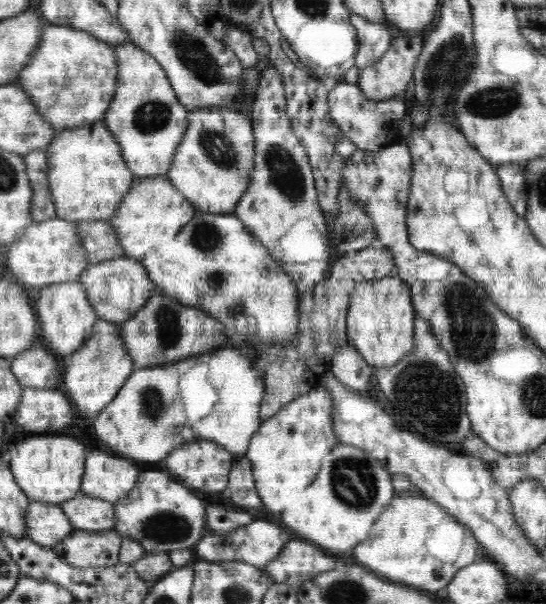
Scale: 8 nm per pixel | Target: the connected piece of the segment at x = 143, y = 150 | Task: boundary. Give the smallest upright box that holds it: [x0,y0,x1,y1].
[102,42,190,179]

